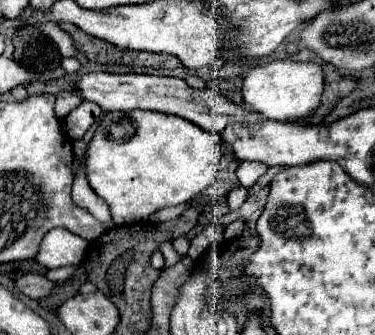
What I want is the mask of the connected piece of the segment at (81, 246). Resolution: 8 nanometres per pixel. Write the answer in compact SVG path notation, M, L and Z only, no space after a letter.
M51 229L43 241L35 261L47 269L79 265L87 255L89 241L65 229Z

